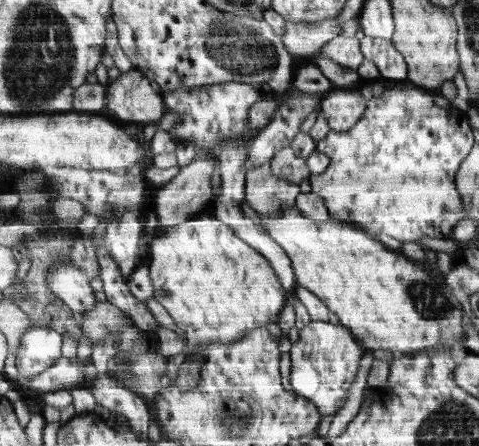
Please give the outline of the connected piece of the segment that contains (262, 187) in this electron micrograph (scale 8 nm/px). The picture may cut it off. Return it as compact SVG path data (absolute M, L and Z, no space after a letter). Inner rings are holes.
M272 160L248 170L246 200L259 216L276 219L285 209L297 207L299 194L298 184L284 180L272 172Z

